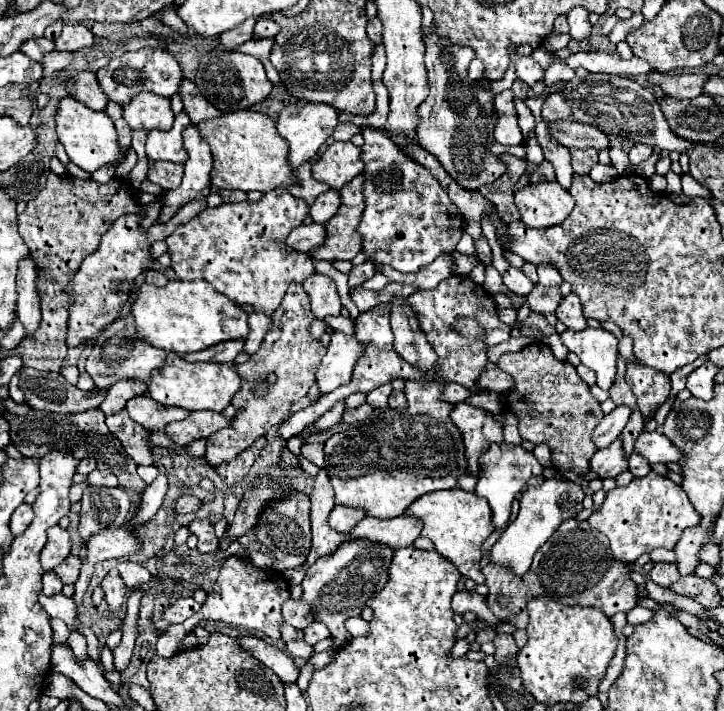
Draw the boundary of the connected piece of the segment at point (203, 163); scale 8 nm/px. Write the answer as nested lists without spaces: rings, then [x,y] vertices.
[[[190,123],[184,129],[184,149],[188,151],[188,161],[184,163],[184,179],[182,185],[174,191],[168,191],[164,197],[160,223],[166,223],[170,217],[174,217],[180,207],[184,207],[188,201],[202,199],[210,193],[210,171],[212,171],[212,153],[208,143],[200,137],[196,131],[196,125]]]

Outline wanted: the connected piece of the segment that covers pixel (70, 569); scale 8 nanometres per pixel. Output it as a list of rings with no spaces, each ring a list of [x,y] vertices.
[[[70,555],[70,557],[68,557],[60,567],[56,567],[54,571],[56,571],[56,575],[62,579],[64,585],[74,585],[76,579],[78,579],[78,573],[80,573],[80,565],[82,565],[80,557]]]

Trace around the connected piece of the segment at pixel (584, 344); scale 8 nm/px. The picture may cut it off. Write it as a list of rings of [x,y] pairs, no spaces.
[[[586,327],[584,331],[566,329],[562,335],[564,345],[576,353],[582,363],[598,377],[598,387],[610,389],[616,379],[616,355],[618,339],[600,327]]]

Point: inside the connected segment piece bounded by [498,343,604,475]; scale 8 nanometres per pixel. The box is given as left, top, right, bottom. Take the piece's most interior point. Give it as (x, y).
(554, 405)

